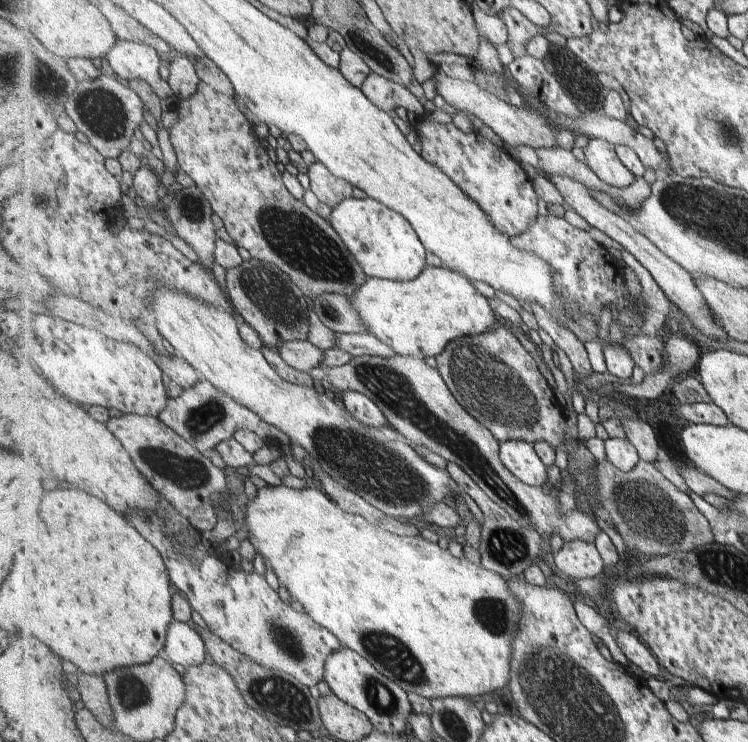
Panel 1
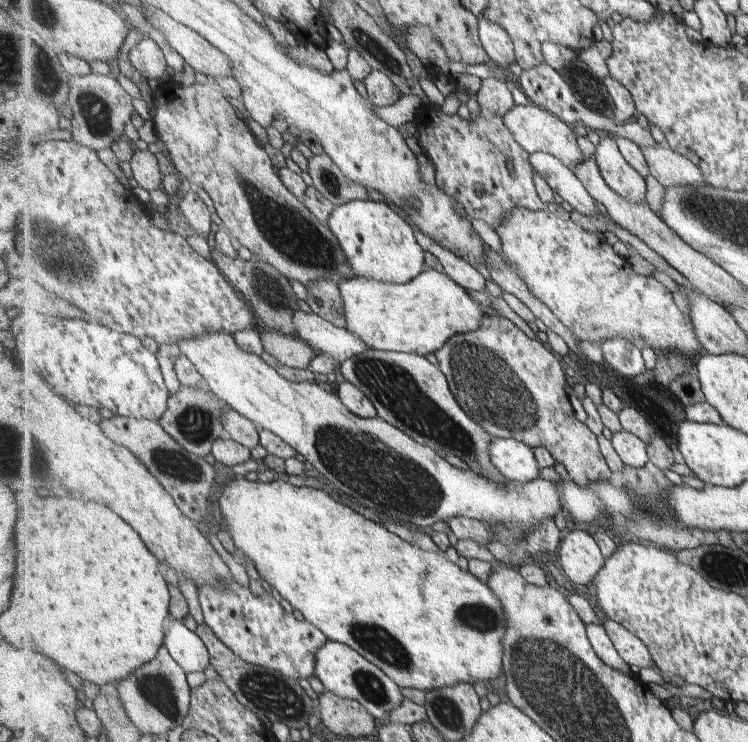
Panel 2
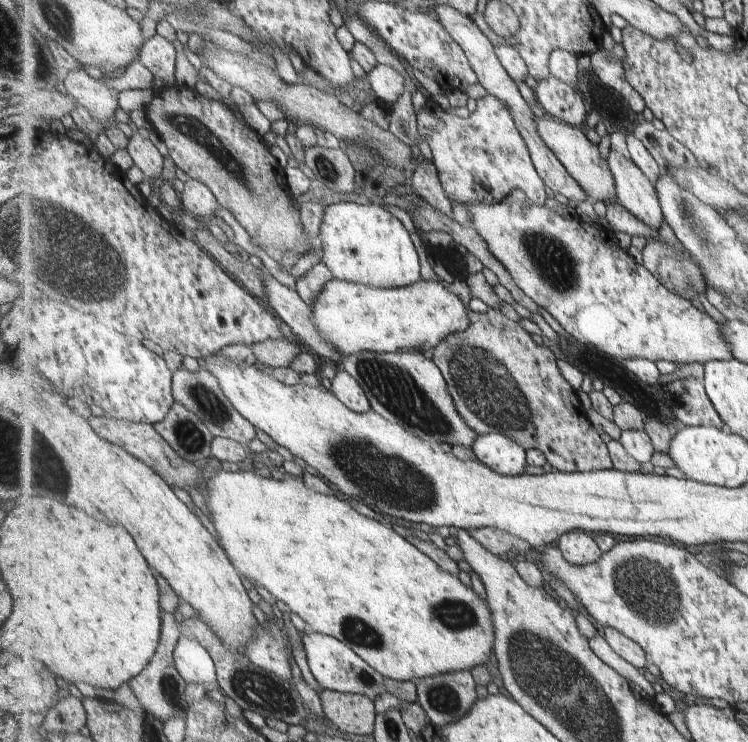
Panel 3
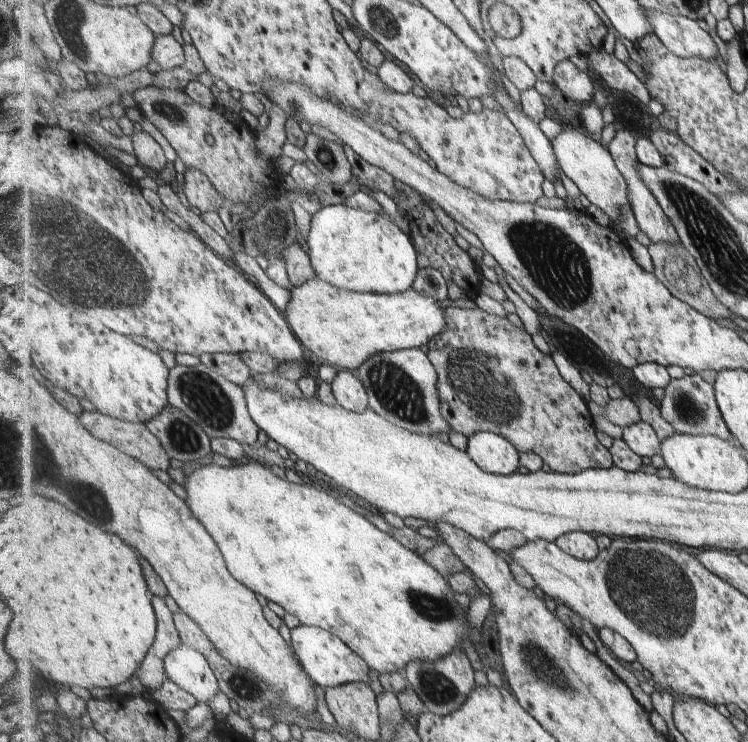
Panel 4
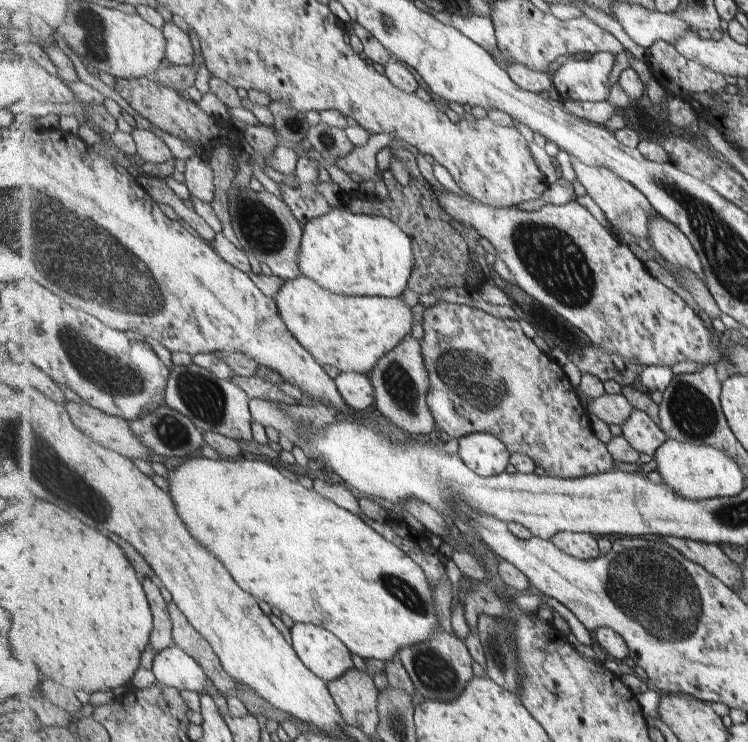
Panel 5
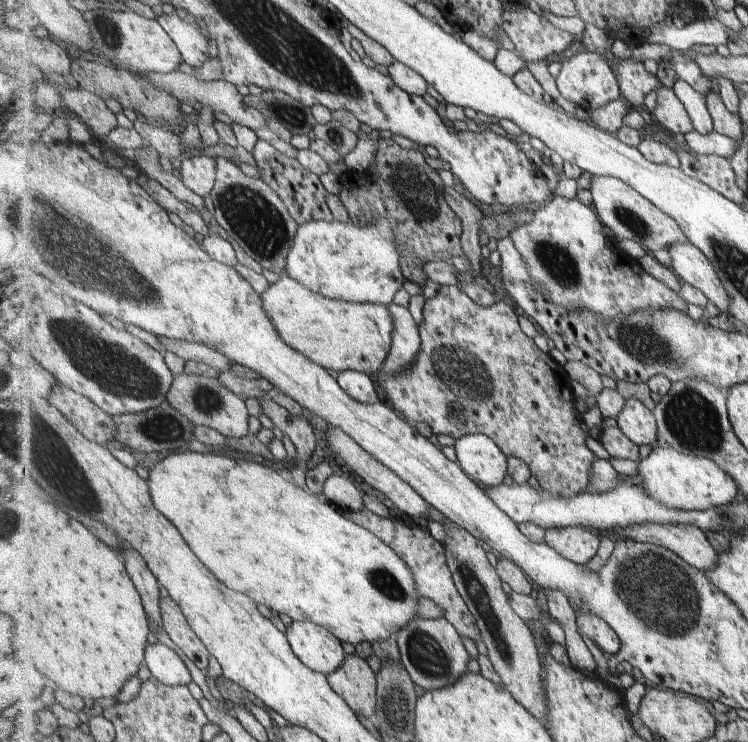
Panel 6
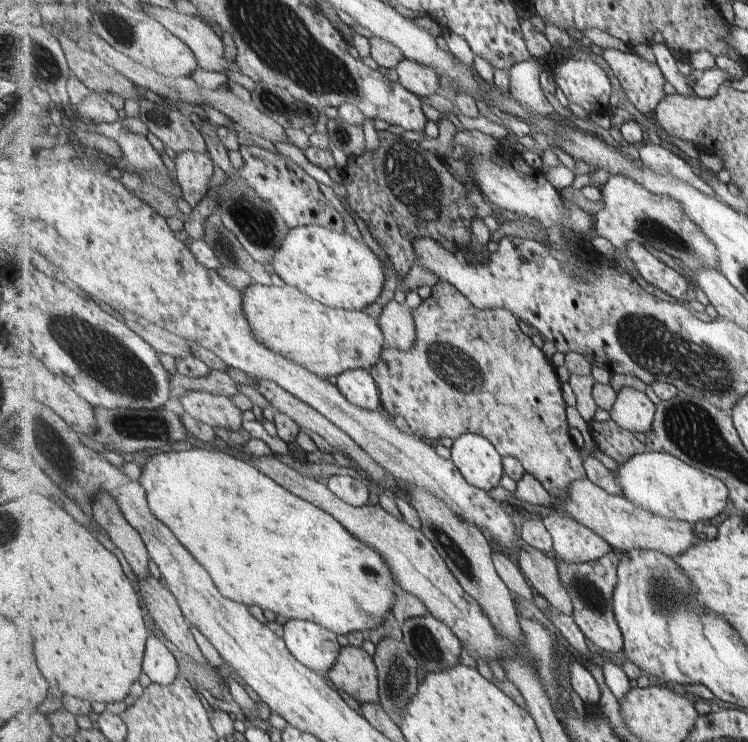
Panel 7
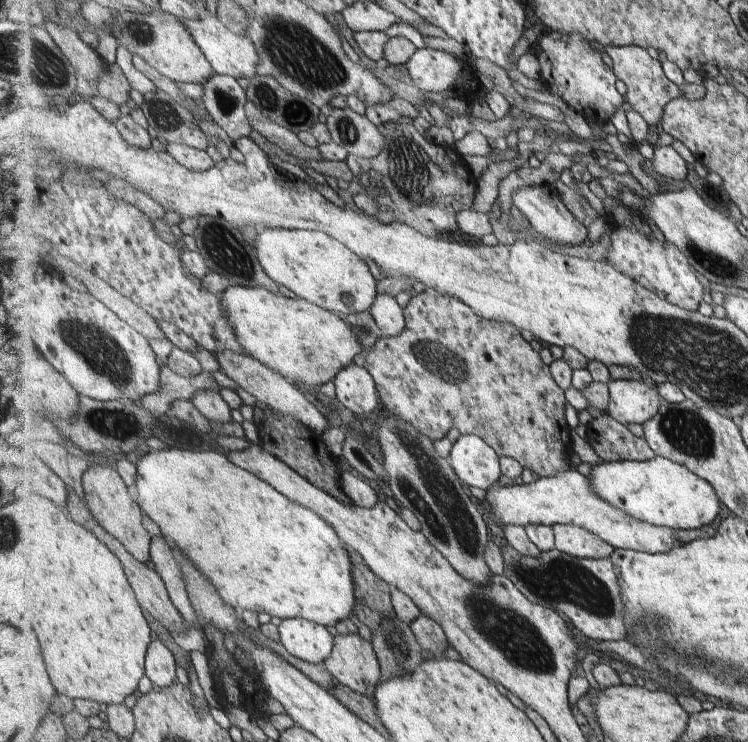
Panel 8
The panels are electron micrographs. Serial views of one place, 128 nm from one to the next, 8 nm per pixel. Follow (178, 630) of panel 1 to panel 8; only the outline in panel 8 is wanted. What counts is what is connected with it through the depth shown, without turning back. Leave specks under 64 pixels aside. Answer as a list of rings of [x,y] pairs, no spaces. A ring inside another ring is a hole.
[[[153,641],[146,655],[146,676],[159,687],[169,687],[177,681],[177,662],[173,652],[160,641]]]

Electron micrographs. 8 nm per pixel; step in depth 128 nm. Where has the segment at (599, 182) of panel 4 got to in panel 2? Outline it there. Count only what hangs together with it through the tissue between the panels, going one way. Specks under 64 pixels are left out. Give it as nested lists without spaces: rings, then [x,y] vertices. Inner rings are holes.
[[[533,102],[526,105],[515,106],[513,110],[509,110],[503,116],[507,128],[513,132],[515,140],[529,152],[533,153],[550,153],[556,156],[563,164],[566,164],[572,171],[577,170],[579,164],[587,162],[585,154],[581,152],[579,137],[573,131],[574,126],[567,124],[558,116],[554,116],[552,112],[545,110],[542,106],[538,106]]]

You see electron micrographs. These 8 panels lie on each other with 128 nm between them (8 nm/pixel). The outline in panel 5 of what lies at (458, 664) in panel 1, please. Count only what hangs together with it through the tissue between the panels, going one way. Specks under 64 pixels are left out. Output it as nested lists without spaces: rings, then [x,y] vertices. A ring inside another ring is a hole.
[[[238,457],[237,459],[209,460],[209,458],[193,458],[185,461],[173,471],[169,471],[167,477],[167,488],[171,486],[171,492],[179,504],[179,518],[185,522],[193,538],[197,538],[203,546],[207,546],[229,570],[233,580],[245,589],[245,592],[256,596],[257,600],[264,600],[270,606],[278,608],[281,612],[286,613],[295,623],[307,623],[321,625],[329,629],[337,638],[340,638],[347,645],[347,648],[361,658],[375,658],[382,660],[385,664],[393,660],[403,648],[409,648],[411,644],[427,642],[433,638],[433,632],[441,627],[441,620],[437,614],[437,606],[433,602],[433,588],[423,572],[420,564],[417,564],[413,557],[407,556],[399,546],[393,544],[393,541],[387,540],[376,529],[371,528],[365,520],[358,514],[353,514],[340,505],[335,504],[314,488],[309,489],[302,486],[299,482],[290,482],[285,478],[273,464],[267,464],[263,460],[245,460]]]

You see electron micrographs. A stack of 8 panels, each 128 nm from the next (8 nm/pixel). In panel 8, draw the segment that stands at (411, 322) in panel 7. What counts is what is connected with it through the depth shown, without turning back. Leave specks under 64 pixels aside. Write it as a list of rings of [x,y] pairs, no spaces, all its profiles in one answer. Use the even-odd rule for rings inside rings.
[[[378,294],[370,313],[379,325],[383,337],[399,336],[405,330],[405,311],[394,296]]]

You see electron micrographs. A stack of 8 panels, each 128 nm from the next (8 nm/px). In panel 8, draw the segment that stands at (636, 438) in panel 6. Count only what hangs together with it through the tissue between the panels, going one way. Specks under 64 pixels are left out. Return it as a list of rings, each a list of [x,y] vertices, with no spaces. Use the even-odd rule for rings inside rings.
[[[611,380],[610,405],[605,411],[623,424],[632,422],[644,425],[649,422],[664,403],[659,388],[647,386],[641,380]]]

